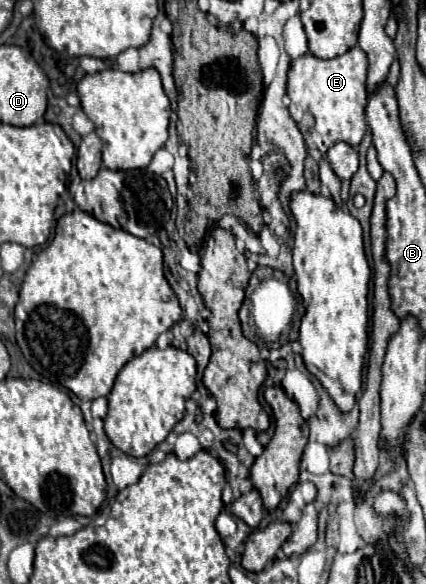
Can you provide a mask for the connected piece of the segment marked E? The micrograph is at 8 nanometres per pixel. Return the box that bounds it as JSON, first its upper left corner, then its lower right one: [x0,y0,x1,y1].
[287,46,367,152]

